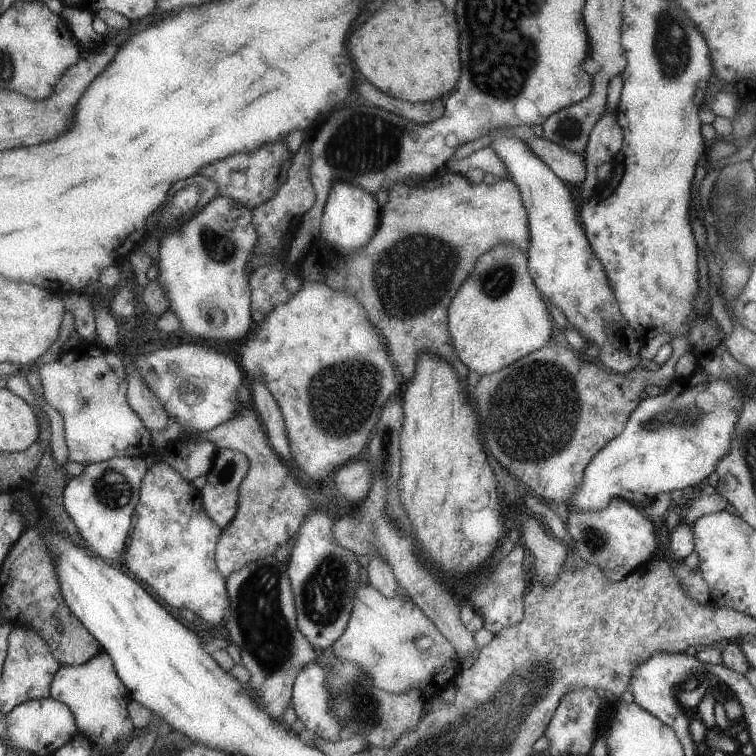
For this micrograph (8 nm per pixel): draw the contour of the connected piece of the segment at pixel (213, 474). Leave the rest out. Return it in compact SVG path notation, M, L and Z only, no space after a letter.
M217 448L215 462L206 474L201 488L204 512L220 529L228 526L239 506L239 486L248 474L250 461L244 453Z

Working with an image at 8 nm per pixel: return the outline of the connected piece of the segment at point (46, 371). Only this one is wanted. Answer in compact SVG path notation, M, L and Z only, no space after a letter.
M80 342L69 349L63 349L57 360L37 366L43 400L62 416L68 462L78 462L85 466L113 457L147 458L148 454L153 454L149 430L127 401L128 380L124 365L120 351L105 351L95 344Z

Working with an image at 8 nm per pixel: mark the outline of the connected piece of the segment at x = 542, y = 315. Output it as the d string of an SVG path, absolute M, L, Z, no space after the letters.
M501 244L479 256L472 272L448 306L451 346L467 370L491 374L551 341L552 321L528 272L527 251Z

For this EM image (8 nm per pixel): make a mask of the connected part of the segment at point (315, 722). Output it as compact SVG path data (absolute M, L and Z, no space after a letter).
M317 663L305 664L295 676L291 688L291 706L303 726L321 738L337 740L339 724L335 722L335 712L330 705L333 694L326 685L325 668Z

